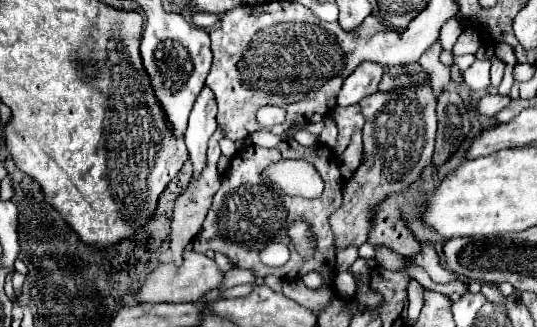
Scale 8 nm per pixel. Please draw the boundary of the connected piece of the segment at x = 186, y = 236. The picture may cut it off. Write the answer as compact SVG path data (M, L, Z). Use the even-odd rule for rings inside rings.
M220 129L212 135L210 139L210 145L208 145L208 153L206 153L206 169L202 169L202 173L198 175L198 181L190 179L188 187L184 191L180 191L180 195L176 197L174 201L174 215L172 215L172 231L170 231L170 251L172 251L172 263L174 265L182 265L182 253L184 253L184 247L196 237L196 233L202 229L202 223L204 223L204 217L212 205L212 197L216 193L216 189L220 187L220 175L218 175L218 169L216 169L216 161L220 157L220 145L218 141L222 139L224 135L220 133Z

